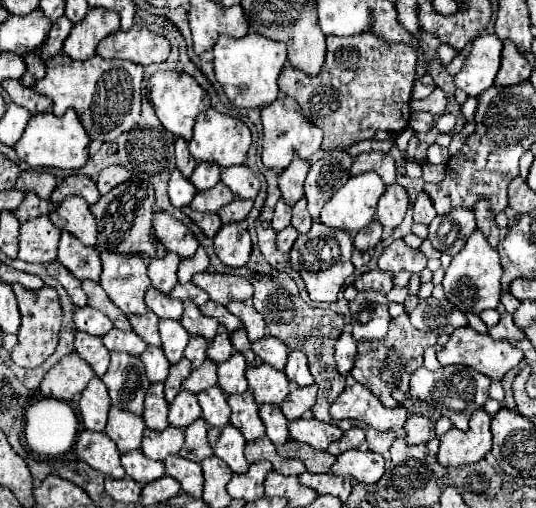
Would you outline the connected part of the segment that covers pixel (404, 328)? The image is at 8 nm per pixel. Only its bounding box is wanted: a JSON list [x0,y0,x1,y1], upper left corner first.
[351,313,437,407]

